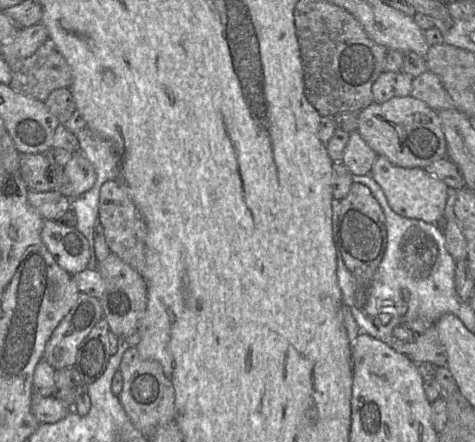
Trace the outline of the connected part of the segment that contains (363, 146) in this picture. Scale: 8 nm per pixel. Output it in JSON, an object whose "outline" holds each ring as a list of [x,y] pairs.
{"outline":[[[359,132],[350,133],[344,149],[342,162],[352,175],[369,175],[378,155],[372,150]]]}

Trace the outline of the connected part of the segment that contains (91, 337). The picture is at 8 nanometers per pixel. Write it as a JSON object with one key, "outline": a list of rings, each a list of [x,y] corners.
{"outline":[[[101,319],[79,347],[74,367],[86,385],[99,379],[108,365],[111,357],[107,340],[109,331],[107,320]]]}

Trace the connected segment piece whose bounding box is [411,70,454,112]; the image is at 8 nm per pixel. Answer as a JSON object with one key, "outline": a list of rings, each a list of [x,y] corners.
{"outline":[[[429,70],[413,79],[411,95],[437,112],[454,108],[453,101],[440,78]]]}

